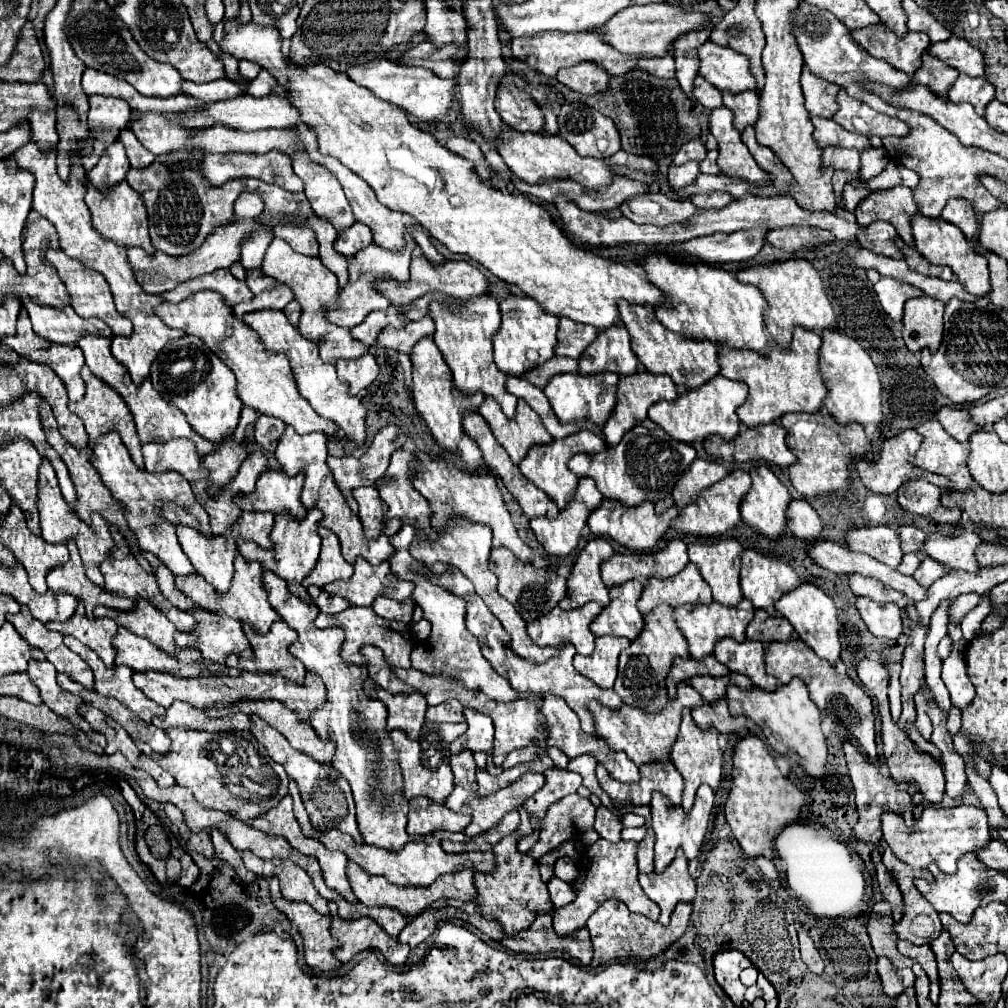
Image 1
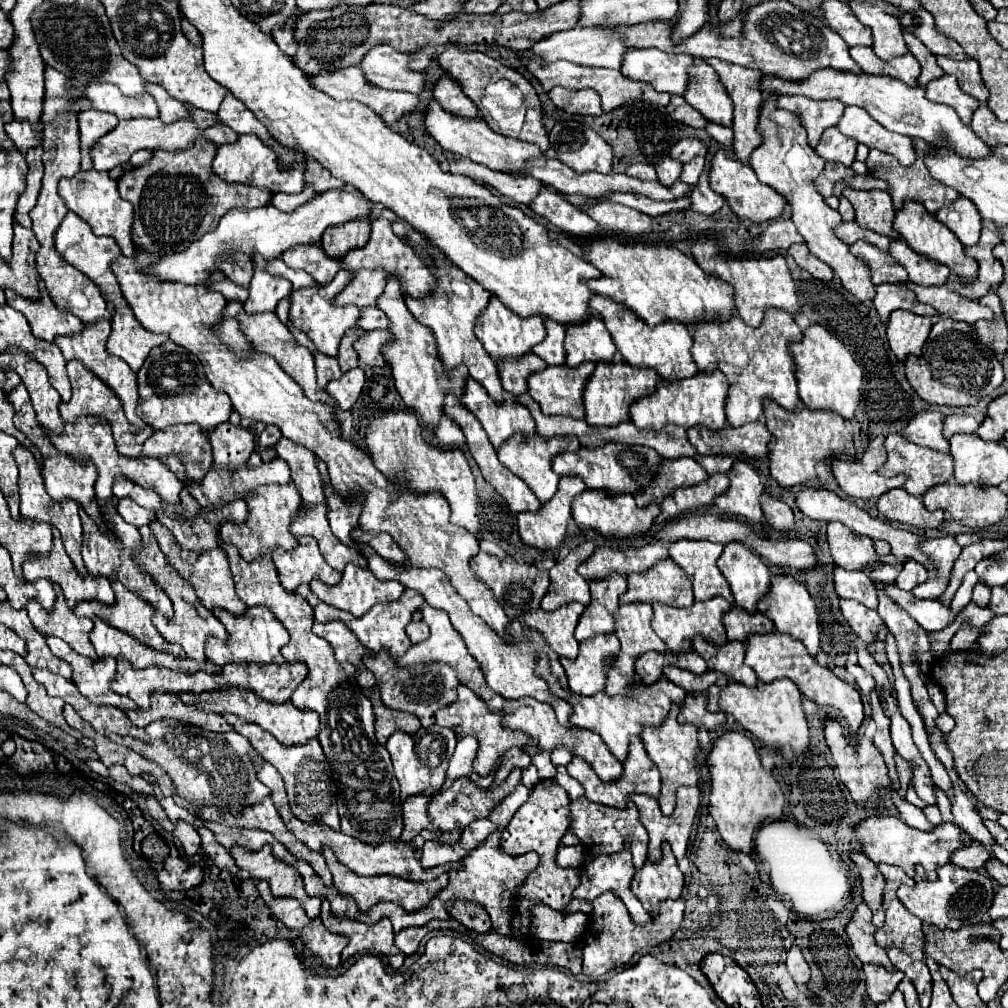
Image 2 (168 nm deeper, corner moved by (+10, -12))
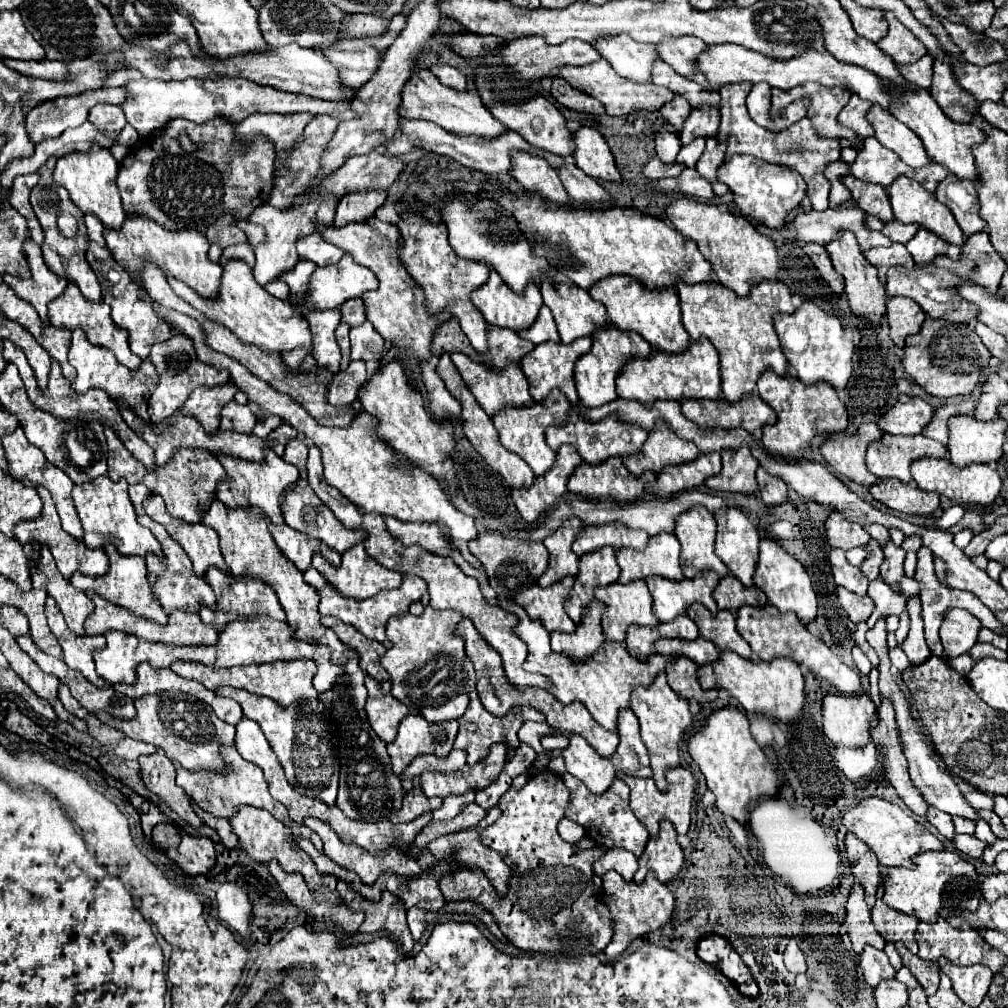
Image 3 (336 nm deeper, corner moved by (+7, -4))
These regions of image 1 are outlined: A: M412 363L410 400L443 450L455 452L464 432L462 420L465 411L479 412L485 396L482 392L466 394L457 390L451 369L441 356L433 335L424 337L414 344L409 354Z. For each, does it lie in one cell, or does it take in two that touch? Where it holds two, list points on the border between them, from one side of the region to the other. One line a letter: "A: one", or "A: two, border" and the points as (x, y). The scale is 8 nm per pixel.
A: one

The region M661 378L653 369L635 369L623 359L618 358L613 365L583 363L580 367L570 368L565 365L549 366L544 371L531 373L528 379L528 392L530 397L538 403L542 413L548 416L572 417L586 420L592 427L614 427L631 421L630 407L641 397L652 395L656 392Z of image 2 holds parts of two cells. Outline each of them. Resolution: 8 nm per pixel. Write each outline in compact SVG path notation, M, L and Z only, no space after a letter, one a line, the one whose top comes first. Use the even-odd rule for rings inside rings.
M618 358L613 365L596 364L584 391L586 423L592 427L614 427L631 421L630 407L641 397L656 392L661 378L653 369L635 369Z
M583 363L580 367L570 368L565 365L549 366L544 371L531 373L528 379L528 392L530 397L538 403L542 413L548 416L572 417L585 420L586 409L584 406L584 391L586 383L590 380L596 364Z

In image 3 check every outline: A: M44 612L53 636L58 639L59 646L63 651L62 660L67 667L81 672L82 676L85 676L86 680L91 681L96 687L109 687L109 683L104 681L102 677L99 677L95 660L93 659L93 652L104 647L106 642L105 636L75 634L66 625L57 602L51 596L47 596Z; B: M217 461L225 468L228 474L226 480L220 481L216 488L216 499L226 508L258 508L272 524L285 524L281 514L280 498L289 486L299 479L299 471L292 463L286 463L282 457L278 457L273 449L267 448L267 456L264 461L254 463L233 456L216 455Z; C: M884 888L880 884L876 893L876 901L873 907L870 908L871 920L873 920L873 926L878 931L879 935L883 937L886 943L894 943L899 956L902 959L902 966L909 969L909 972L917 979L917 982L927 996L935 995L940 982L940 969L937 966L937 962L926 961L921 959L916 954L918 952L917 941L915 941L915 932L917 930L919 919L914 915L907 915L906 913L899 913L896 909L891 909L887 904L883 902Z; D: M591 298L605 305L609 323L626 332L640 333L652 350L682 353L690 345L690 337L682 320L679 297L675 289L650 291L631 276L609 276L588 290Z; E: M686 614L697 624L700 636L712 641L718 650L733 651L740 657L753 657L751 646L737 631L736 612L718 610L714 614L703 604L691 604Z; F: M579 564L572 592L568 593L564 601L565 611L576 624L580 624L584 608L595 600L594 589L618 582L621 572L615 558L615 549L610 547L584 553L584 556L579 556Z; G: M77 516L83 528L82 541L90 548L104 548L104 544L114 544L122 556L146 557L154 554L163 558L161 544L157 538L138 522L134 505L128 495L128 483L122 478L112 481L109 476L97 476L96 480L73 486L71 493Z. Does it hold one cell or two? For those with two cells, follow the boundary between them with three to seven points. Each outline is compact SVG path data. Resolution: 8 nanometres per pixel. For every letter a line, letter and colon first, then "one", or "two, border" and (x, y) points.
A: one
B: one
C: two, border (894, 943), (900, 941), (915, 954)
D: one
E: one
F: one
G: one

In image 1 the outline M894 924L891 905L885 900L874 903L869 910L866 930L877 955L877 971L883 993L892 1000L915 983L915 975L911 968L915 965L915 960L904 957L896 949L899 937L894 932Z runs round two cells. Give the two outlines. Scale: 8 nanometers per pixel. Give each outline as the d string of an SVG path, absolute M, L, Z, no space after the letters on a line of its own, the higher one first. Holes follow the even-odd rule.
M885 900L874 903L872 909L869 910L869 920L866 924L872 948L877 956L888 958L898 969L911 968L915 965L915 960L904 957L896 949L899 937L894 932L894 924L891 905Z
M877 956L877 971L883 993L892 1000L895 1000L904 989L914 986L915 975L912 968L898 969L884 956Z

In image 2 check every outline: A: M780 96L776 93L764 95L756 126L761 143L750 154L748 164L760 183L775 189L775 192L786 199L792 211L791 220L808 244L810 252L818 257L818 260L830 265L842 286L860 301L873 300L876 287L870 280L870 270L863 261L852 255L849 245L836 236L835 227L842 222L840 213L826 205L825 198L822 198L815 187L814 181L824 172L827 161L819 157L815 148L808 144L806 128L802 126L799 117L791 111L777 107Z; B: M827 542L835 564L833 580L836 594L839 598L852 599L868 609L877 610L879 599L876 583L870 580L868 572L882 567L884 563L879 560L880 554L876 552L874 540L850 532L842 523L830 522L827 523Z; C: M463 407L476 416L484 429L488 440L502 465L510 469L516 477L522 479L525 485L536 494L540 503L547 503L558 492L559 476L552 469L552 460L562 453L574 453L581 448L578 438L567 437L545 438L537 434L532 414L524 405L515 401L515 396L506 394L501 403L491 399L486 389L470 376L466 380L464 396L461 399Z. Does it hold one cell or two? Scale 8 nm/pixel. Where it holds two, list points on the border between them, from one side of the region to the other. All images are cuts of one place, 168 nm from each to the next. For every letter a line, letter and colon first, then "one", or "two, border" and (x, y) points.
A: one
B: two, border (835, 566), (841, 566), (847, 570), (864, 570), (867, 573)
C: two, border (536, 434), (525, 435), (516, 433), (497, 450)

